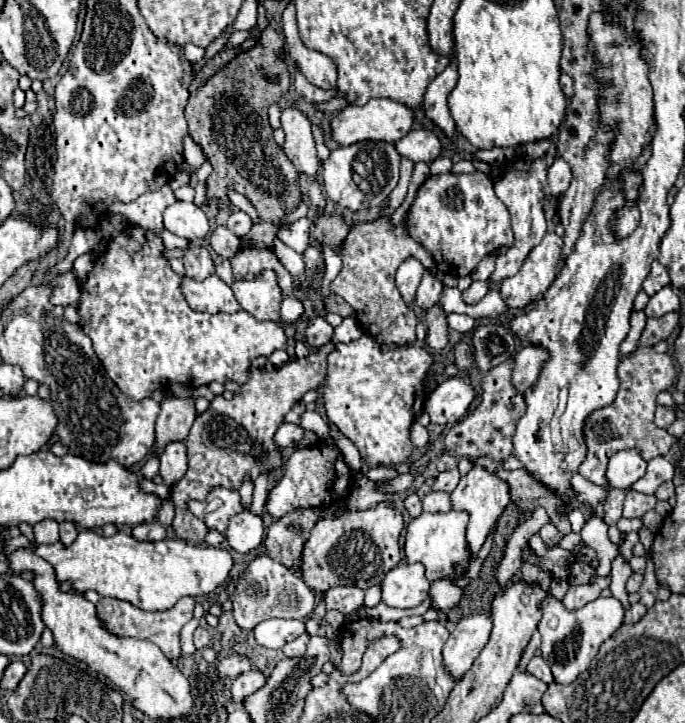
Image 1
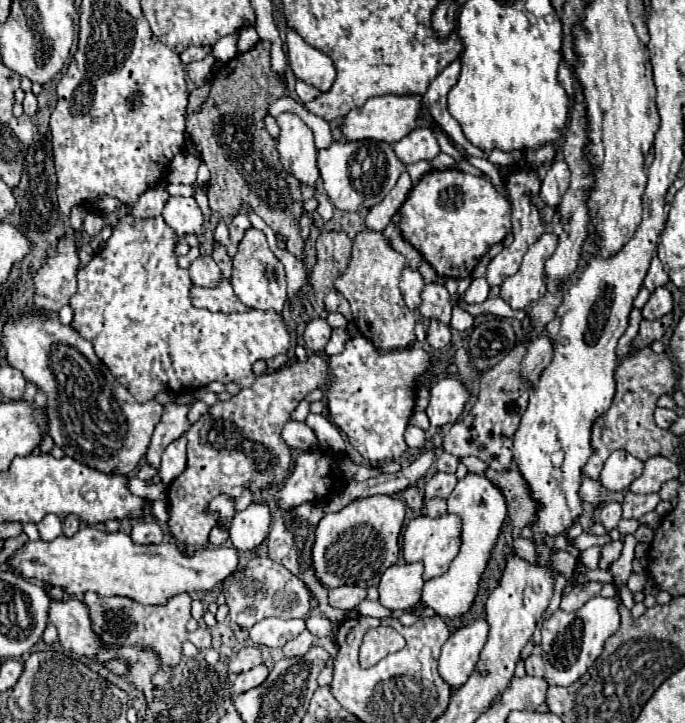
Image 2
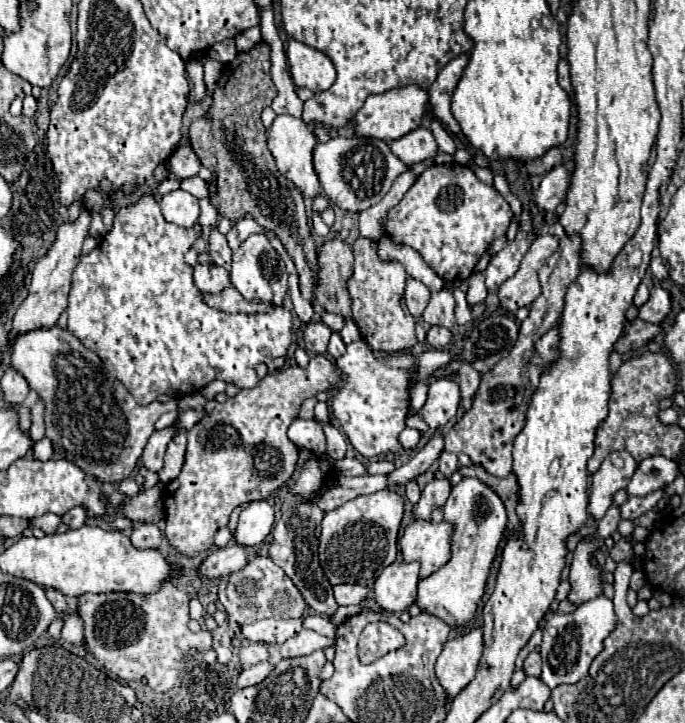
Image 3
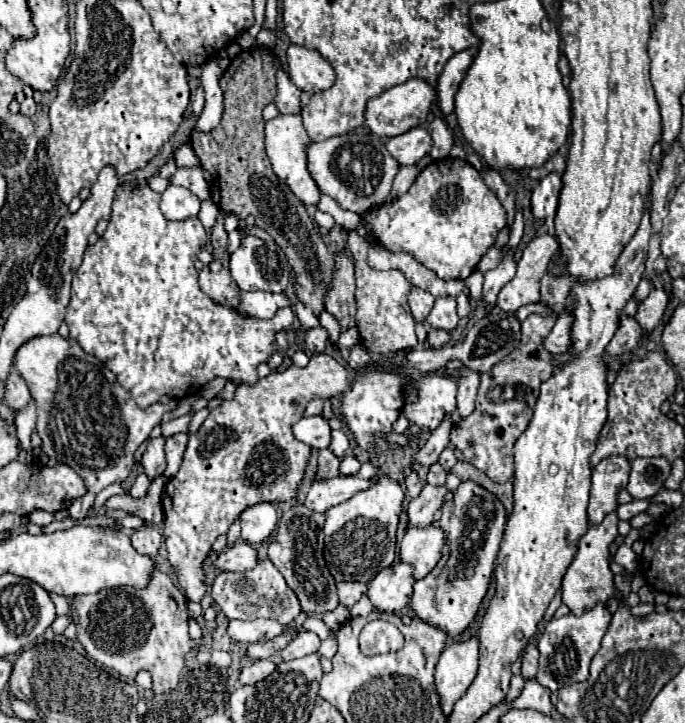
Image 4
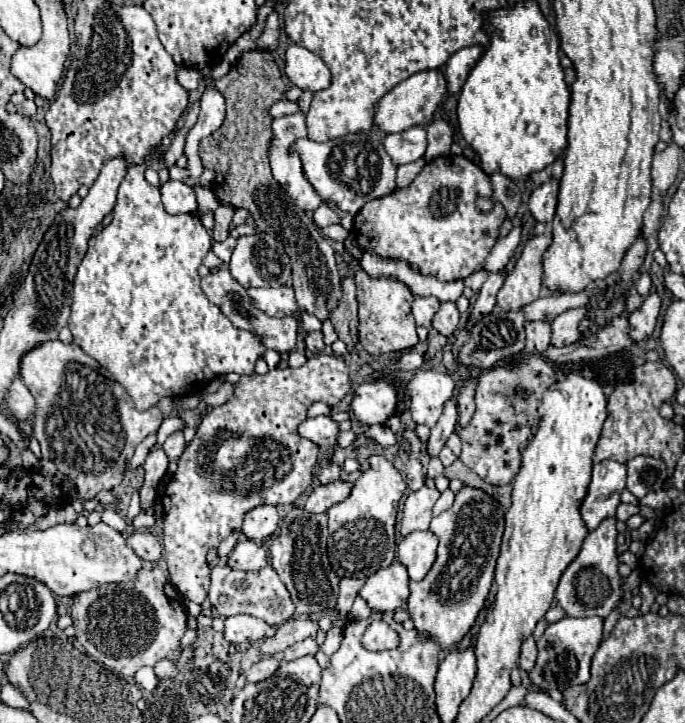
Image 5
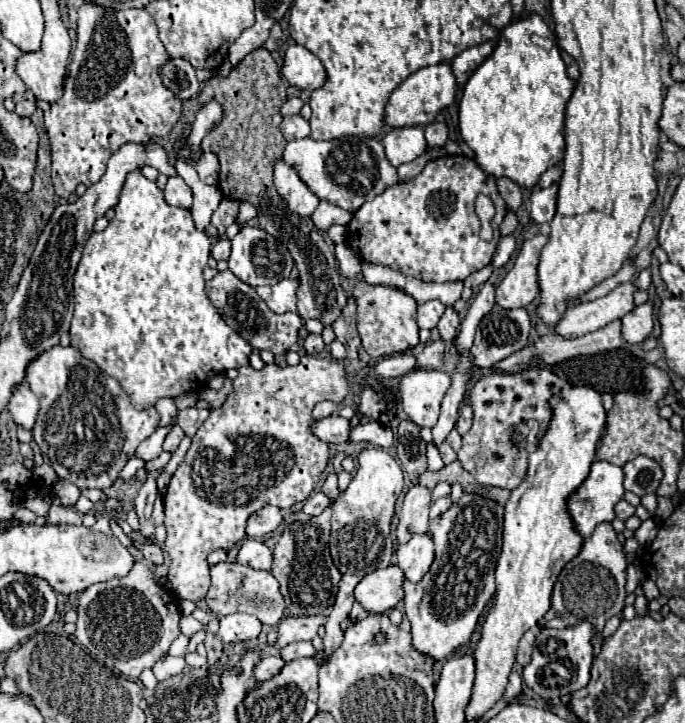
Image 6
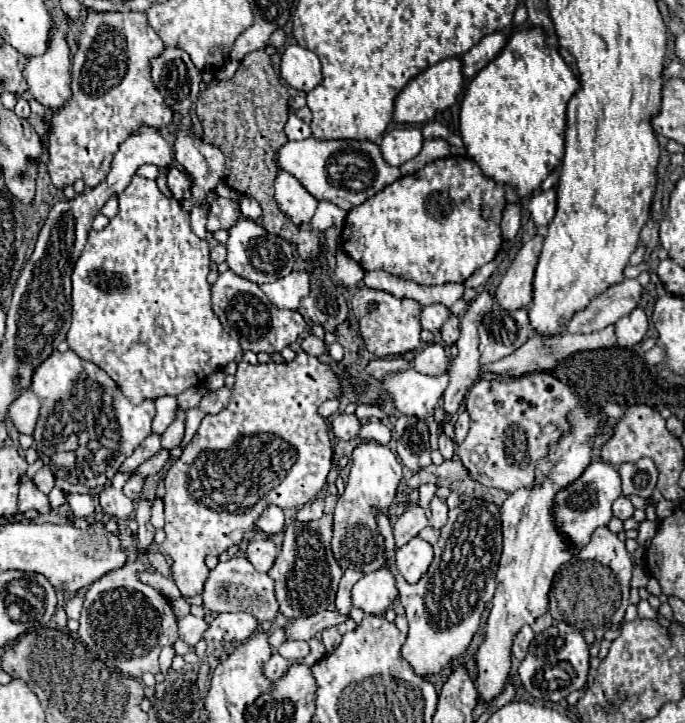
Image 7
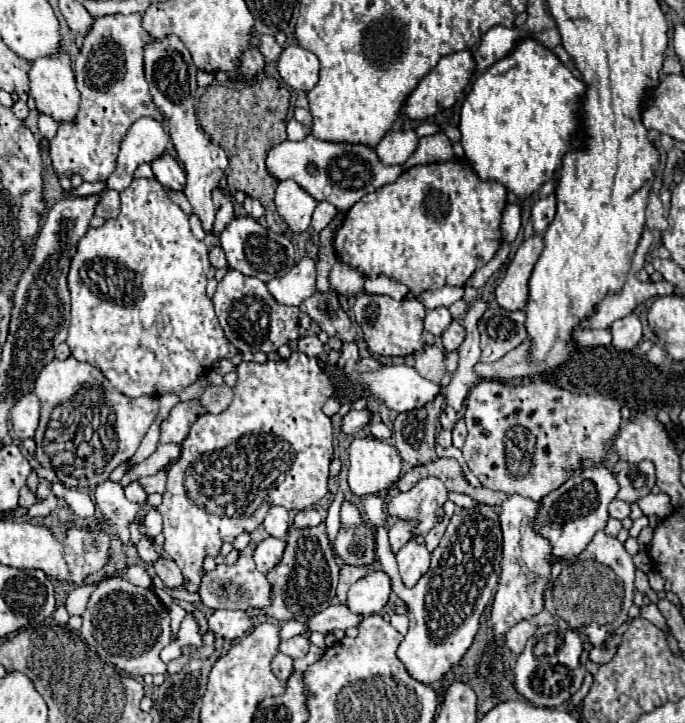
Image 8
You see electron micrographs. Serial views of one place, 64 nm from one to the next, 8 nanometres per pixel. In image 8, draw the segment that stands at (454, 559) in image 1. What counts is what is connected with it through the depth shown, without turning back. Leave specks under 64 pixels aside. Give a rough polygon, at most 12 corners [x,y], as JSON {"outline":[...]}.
{"outline":[[414,538],[396,554],[398,572],[414,586],[430,566],[430,552]]}

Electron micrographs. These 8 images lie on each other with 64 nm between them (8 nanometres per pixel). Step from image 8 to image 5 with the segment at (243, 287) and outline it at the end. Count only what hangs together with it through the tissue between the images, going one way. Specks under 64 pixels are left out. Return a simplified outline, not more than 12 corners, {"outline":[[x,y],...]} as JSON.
{"outline":[[230,270],[202,278],[224,316],[278,354],[296,346],[298,318],[266,316]]}

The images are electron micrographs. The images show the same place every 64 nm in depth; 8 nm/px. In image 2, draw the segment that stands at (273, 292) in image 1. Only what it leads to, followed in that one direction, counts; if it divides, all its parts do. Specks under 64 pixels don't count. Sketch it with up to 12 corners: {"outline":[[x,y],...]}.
{"outline":[[250,228],[230,284],[256,310],[282,312],[286,272],[264,232]]}

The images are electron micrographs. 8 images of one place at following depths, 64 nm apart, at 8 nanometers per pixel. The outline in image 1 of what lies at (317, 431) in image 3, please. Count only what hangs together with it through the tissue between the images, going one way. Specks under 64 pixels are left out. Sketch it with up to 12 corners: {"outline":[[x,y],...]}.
{"outline":[[282,424],[274,440],[282,448],[296,448],[306,430],[298,424]]}

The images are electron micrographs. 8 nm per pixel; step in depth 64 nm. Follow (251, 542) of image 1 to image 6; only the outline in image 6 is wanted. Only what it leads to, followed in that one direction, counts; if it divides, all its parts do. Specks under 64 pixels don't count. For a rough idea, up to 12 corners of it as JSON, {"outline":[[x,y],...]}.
{"outline":[[264,506],[250,516],[246,534],[262,538],[282,522],[280,508]]}

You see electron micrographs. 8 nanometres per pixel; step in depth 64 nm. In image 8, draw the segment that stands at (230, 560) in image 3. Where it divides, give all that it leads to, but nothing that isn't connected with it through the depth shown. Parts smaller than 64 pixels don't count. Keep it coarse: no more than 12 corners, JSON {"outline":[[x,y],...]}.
{"outline":[[268,536],[254,546],[254,562],[262,574],[282,558],[286,540]]}

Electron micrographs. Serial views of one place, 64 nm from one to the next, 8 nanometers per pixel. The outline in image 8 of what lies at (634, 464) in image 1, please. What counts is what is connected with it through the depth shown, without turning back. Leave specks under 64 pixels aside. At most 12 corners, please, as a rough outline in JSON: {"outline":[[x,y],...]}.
{"outline":[[592,466],[540,500],[534,528],[554,562],[608,522],[618,482]]}

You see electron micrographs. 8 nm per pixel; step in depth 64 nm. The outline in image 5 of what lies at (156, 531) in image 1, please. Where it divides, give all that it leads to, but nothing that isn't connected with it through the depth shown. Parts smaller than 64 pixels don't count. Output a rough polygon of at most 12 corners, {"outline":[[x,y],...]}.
{"outline":[[150,530],[130,534],[126,544],[146,562],[162,558],[160,538]]}

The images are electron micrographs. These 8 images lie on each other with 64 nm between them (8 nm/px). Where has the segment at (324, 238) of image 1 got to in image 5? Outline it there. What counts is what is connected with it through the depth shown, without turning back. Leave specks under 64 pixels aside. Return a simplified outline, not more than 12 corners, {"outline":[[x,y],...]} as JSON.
{"outline":[[354,278],[342,282],[332,326],[348,352],[358,344]]}

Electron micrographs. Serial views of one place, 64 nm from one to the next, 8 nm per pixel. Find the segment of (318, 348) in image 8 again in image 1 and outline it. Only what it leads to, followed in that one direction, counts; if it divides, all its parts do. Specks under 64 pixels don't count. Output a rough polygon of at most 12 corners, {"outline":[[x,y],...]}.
{"outline":[[320,316],[306,328],[306,344],[318,350],[332,340],[334,328]]}

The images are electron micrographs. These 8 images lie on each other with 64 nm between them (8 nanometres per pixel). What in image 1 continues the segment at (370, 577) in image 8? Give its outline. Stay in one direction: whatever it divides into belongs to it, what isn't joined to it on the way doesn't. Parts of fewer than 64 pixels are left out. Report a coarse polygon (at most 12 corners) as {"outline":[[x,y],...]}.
{"outline":[[400,564],[382,580],[382,602],[414,608],[428,598],[422,564]]}

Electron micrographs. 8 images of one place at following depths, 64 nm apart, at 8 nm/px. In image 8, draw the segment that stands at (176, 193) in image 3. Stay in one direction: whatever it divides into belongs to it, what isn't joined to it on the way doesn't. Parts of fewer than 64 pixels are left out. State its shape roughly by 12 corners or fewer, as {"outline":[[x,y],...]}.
{"outline":[[172,154],[150,162],[156,180],[184,190],[186,174]]}

